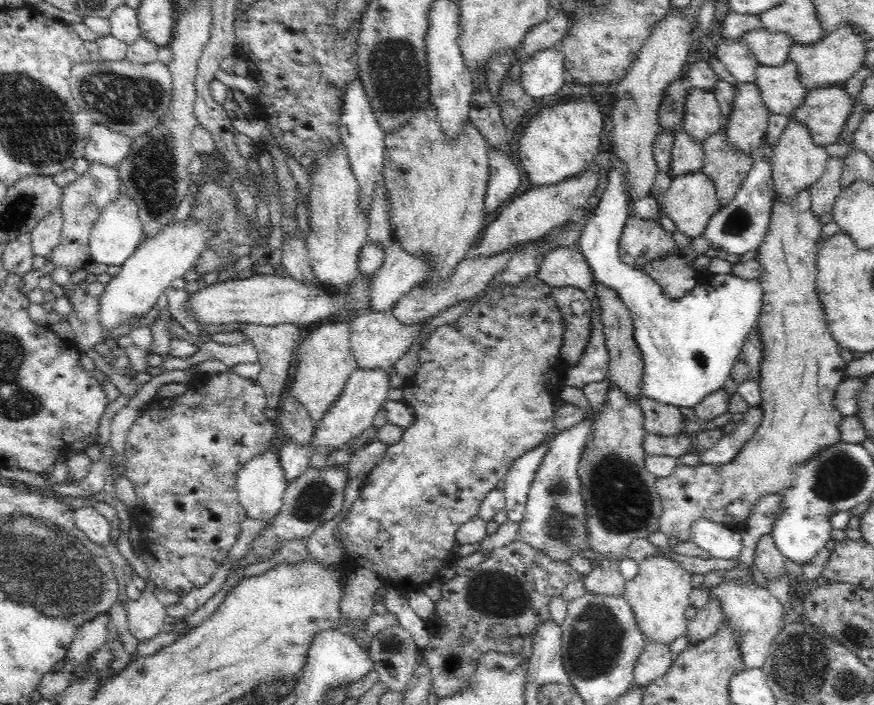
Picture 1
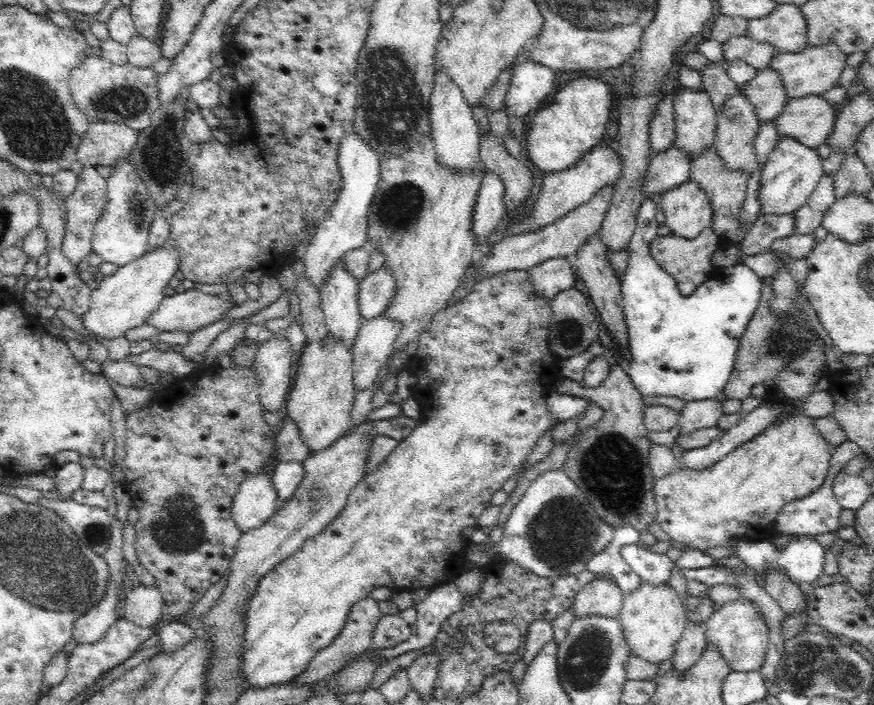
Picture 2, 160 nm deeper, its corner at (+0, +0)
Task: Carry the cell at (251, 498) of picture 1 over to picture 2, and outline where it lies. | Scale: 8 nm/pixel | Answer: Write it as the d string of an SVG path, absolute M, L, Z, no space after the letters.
M266 473L246 477L234 496L231 508L232 521L244 534L260 528L279 510L278 495Z

